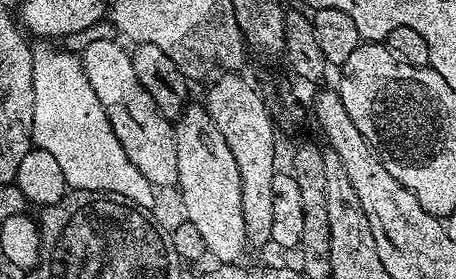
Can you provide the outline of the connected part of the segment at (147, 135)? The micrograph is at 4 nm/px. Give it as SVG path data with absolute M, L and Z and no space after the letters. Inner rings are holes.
M96 39L86 44L82 50L84 72L133 165L152 183L153 188L175 188L179 184L179 173L173 120L159 111L154 97L142 87L142 82L138 81L134 73L134 61L129 48L123 42L120 43L112 39Z

